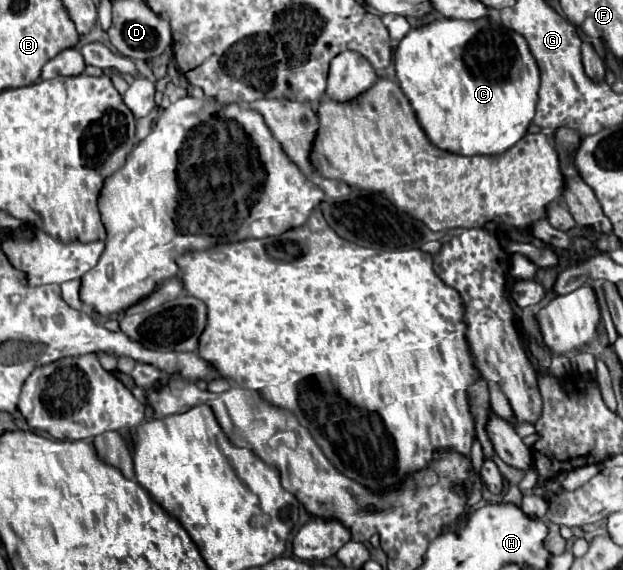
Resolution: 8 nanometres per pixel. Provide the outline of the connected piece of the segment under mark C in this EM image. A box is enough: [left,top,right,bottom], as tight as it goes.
[394,16,540,156]

